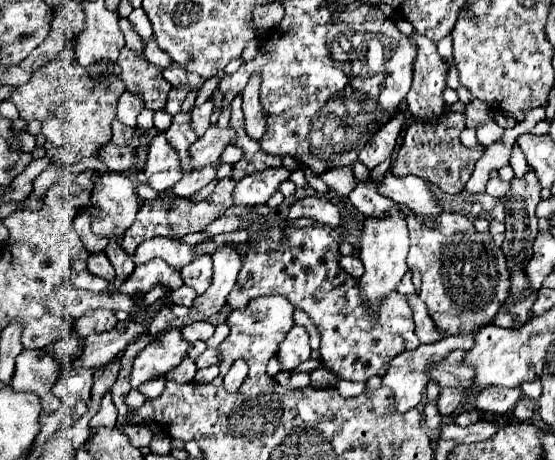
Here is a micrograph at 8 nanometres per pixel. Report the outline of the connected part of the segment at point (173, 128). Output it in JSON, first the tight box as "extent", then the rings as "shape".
{"extent":[167,112,197,174],"shape":[[[189,112],[173,116],[173,124],[167,130],[167,140],[179,152],[183,174],[189,174],[191,172],[191,166],[189,166],[189,152],[187,150],[197,140],[195,130],[191,128],[191,114]]]}

